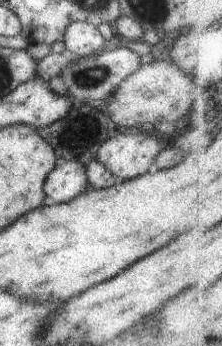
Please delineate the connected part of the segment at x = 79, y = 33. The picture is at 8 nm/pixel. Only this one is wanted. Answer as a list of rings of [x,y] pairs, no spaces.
[[[71,22],[64,31],[64,49],[77,57],[91,55],[99,49],[106,39],[94,25],[87,22]]]

